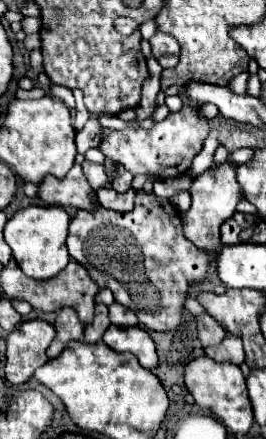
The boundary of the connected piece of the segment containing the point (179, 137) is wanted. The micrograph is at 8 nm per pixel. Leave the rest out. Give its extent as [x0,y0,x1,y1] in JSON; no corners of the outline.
[101,103,209,177]

